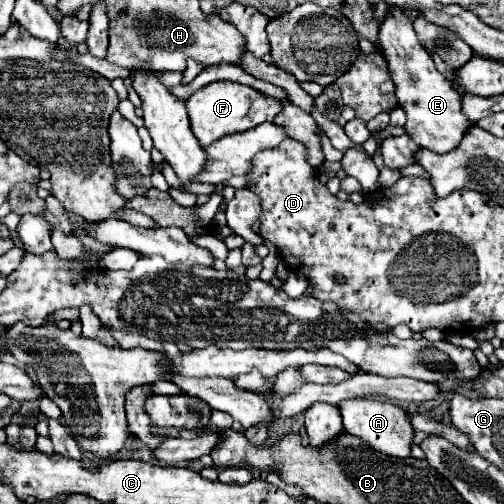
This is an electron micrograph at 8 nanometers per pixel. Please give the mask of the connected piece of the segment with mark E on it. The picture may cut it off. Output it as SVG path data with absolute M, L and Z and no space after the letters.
M393 7L393 13L379 27L379 43L381 53L387 59L391 77L397 87L399 105L407 113L405 131L419 145L435 153L449 153L459 147L463 135L475 125L467 121L461 111L461 95L453 89L453 85L435 69L431 55L421 47L413 23L407 13L399 7Z

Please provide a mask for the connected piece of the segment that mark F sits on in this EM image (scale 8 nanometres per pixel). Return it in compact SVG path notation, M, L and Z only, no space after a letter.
M233 81L209 83L187 99L187 113L191 119L193 135L205 147L225 135L231 135L237 131L247 131L265 121L273 121L273 115L277 115L279 109L281 109L281 103L277 99L263 95L263 93L255 91L253 87L233 83Z

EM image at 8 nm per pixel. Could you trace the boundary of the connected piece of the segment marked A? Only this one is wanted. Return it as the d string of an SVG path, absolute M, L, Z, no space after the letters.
M349 399L349 401L341 401L339 409L343 415L345 431L363 439L365 445L369 445L371 449L391 457L411 455L411 443L413 443L415 431L411 429L411 421L407 421L409 415L397 405L391 405L389 401L379 401L379 399Z

